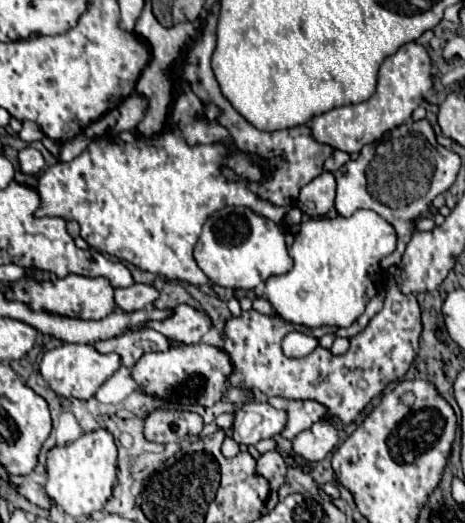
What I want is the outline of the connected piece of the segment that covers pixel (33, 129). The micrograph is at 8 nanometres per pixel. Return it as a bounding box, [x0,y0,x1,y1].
[19,120,43,144]

